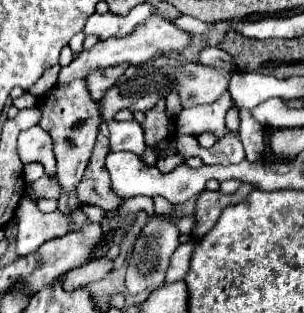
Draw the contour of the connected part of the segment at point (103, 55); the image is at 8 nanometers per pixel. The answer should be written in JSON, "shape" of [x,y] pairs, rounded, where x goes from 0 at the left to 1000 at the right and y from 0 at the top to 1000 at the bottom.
{"shape":[[[493,54],[487,67],[474,67],[467,80],[454,80],[434,105],[408,112],[408,118],[368,118],[368,125],[349,125],[349,131],[329,131],[322,144],[309,144],[309,157],[296,163],[270,163],[270,176],[237,195],[230,208],[217,208],[204,227],[197,227],[197,246],[191,246],[191,265],[184,272],[217,272],[224,259],[243,259],[243,252],[276,252],[303,220],[322,220],[329,208],[382,208],[382,201],[428,201],[428,208],[461,208],[474,195],[500,195],[513,188],[520,176],[546,169],[546,163],[599,163],[605,150],[625,144],[625,112],[592,99],[572,73],[559,67],[539,67],[526,54]]]}

